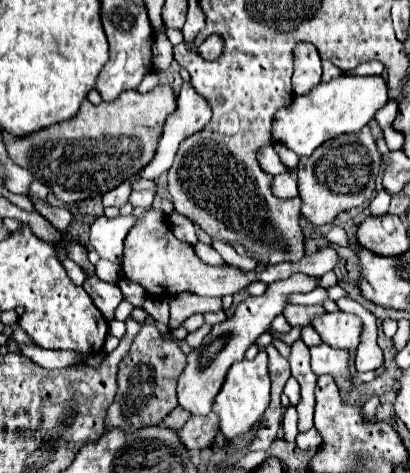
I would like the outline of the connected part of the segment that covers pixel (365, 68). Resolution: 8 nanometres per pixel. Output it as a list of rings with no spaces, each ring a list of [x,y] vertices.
[[[373,60],[360,64],[351,71],[351,74],[360,76],[380,75],[384,69],[384,65],[381,62]]]

